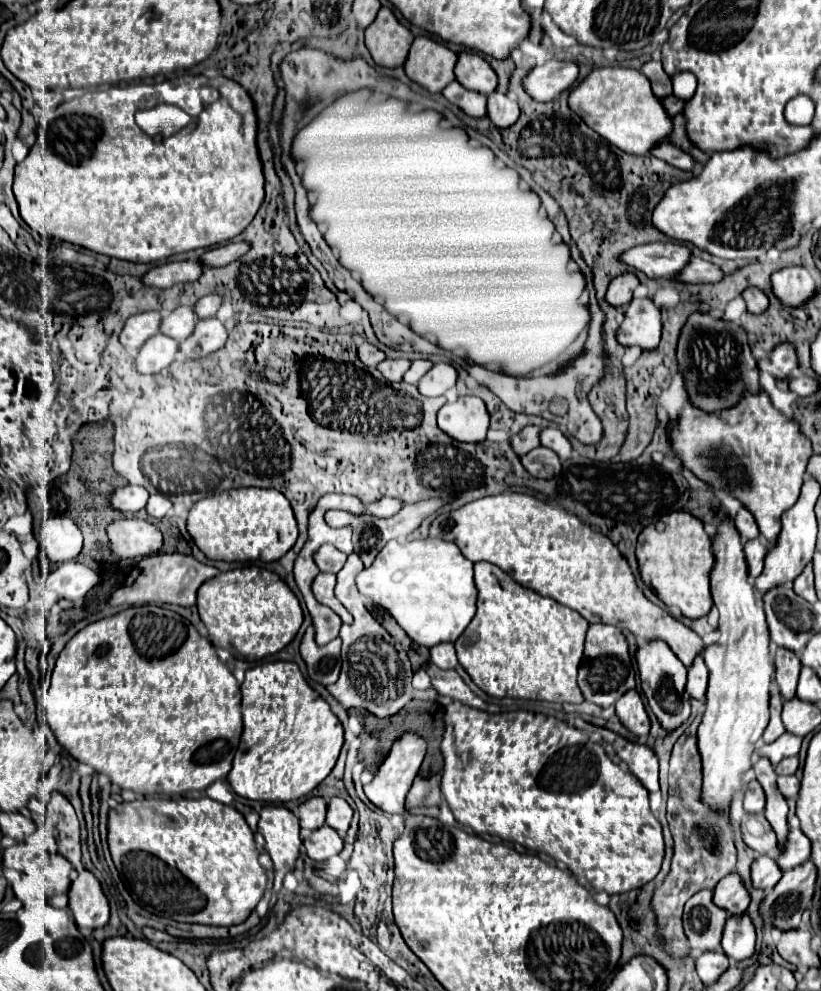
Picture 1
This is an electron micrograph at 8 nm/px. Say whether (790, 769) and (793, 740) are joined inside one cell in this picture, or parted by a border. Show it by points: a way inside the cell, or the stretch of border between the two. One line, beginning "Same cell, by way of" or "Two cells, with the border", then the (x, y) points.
Two cells, with the border (775, 766), (775, 764), (780, 763), (782, 759), (798, 756)

